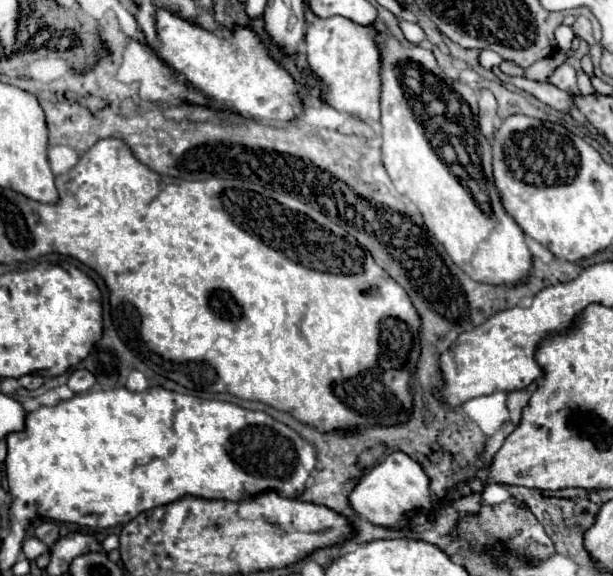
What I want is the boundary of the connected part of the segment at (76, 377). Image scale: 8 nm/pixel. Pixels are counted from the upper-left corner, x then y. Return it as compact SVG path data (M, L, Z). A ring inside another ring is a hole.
M76 369L70 379L68 379L68 387L74 391L74 393L86 393L92 385L94 385L94 375L86 369Z

